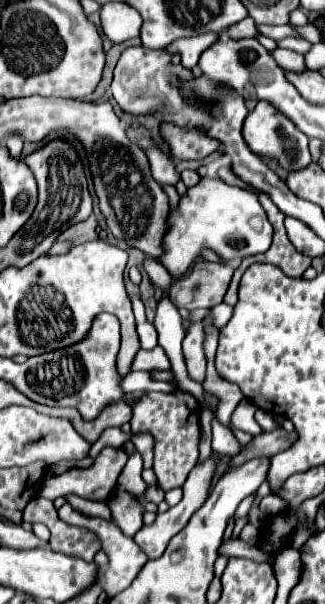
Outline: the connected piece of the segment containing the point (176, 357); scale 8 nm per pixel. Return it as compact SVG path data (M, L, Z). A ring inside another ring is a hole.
M167 295L161 297L161 301L157 305L153 325L155 325L155 331L157 331L159 345L165 349L165 353L171 359L171 371L175 373L179 389L185 391L185 393L191 393L193 397L199 399L201 405L205 405L205 391L203 391L201 383L197 383L189 377L183 353L181 353L181 341L185 337L183 327L181 327L181 315L179 315L177 307L169 301Z

